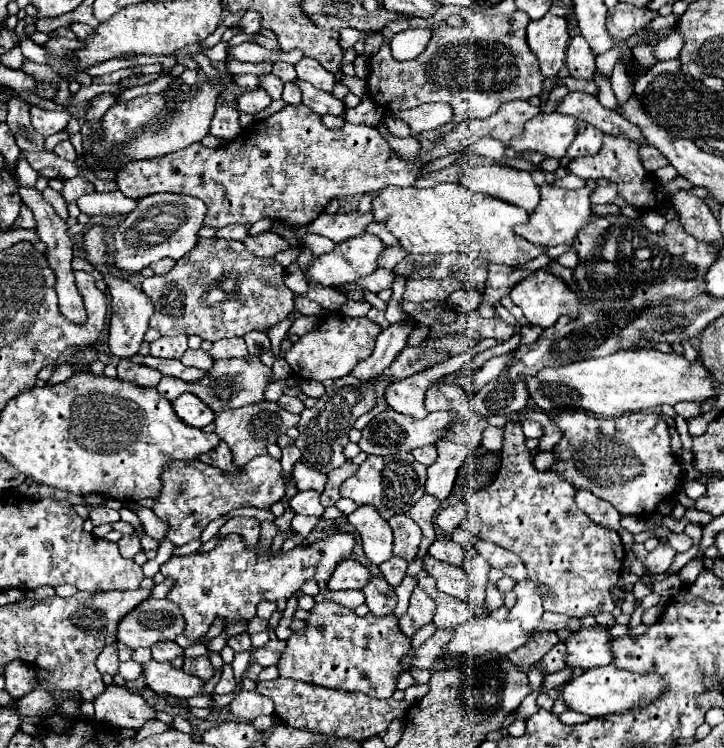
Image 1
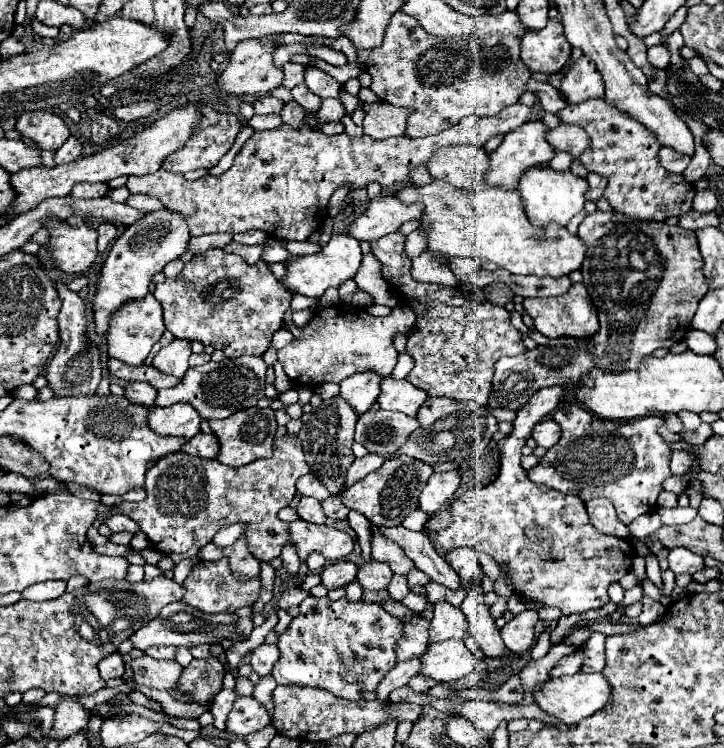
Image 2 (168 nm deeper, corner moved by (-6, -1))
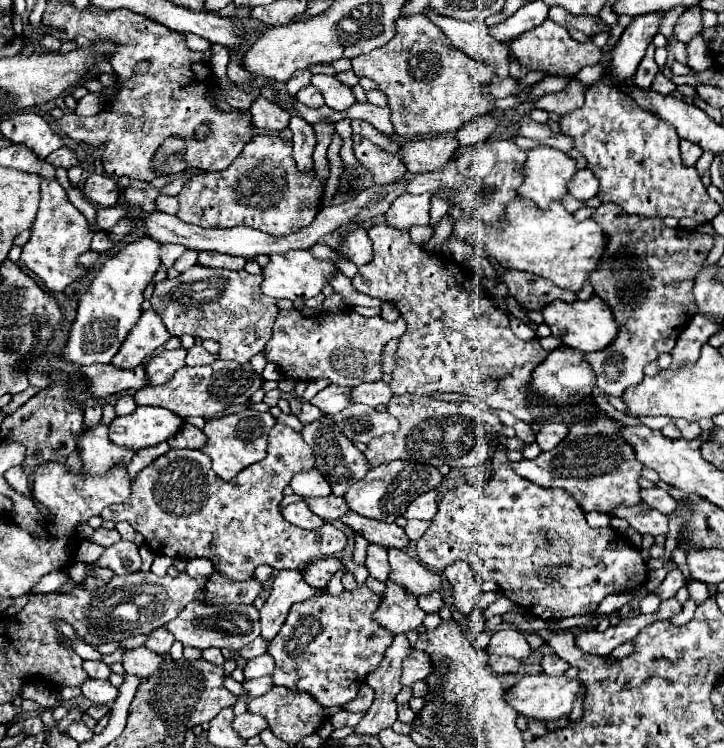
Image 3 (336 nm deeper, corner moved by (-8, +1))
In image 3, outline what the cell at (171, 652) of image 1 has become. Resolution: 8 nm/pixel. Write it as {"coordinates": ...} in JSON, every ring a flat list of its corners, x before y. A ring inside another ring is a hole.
{"coordinates":[[162,626,162,628,156,628,156,630,152,630,152,632,148,634,148,642,146,642,144,646,146,646,148,650,156,652,156,654,164,654,164,652,170,650,172,642,174,642,174,638,172,638,170,630,168,630,166,626]]}

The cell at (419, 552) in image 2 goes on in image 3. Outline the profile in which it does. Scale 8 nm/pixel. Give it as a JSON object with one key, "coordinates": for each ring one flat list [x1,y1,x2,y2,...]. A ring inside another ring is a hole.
{"coordinates":[[348,510,340,518,340,522,346,524,356,534,362,534,368,542,382,544,386,548,400,548,400,550,408,546,408,538,406,538,404,530,396,524,388,524,382,520,370,520,370,518,364,518,352,510]]}

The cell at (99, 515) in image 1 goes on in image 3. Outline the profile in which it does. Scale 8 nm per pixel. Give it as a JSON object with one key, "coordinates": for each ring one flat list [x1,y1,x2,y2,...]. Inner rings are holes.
{"coordinates":[[118,522,118,524,116,524,116,530,120,532,122,540,130,540,130,542,134,542,136,546,142,546,142,544,144,544,142,534,136,534,136,530,132,530,132,526,130,526,128,522]]}

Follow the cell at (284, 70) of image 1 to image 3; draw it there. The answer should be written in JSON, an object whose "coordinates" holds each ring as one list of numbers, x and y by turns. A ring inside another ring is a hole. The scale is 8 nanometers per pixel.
{"coordinates":[[298,70,288,82,286,82,286,88,290,92,290,96,298,94,298,90,302,90,304,86,308,86,312,80,312,72,310,70]]}

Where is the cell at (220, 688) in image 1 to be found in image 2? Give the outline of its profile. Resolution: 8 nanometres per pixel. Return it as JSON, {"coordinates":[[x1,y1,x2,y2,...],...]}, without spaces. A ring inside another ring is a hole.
{"coordinates":[[220,690,214,698,214,704,210,706,210,714,214,716,214,726,218,730,224,730,228,712,232,710,232,704,236,700,236,690]]}

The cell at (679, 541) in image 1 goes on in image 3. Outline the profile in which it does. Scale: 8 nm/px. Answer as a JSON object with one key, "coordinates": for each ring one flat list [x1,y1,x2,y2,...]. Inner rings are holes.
{"coordinates":[[648,488,648,490,640,490,640,498,642,502,646,502,650,508,660,510,662,514,666,514,670,518,670,514,676,512,676,500,670,498,670,494,662,488]]}

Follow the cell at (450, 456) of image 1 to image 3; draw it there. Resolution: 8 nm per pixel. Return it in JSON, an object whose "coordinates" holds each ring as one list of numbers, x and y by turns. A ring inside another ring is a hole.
{"coordinates":[[438,490,426,492,420,498,416,498,408,510,402,514,406,520,432,520,436,516,436,498,438,498]]}

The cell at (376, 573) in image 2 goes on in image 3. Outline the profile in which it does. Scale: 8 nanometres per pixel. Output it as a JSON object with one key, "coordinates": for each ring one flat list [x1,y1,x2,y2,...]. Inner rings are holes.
{"coordinates":[[370,544,368,546,368,558,366,558,366,568,370,572,370,576,374,576,380,582,388,580,388,572,390,572,390,564,388,564,388,556,386,556,386,548,380,544]]}

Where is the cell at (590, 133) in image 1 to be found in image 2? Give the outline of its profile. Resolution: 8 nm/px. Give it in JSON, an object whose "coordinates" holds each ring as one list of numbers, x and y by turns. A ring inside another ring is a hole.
{"coordinates":[[560,124,558,128,550,130,546,134,546,140,562,152,572,154,574,158,580,158,582,152,590,146,590,138,586,136,586,132,582,132,582,128,578,128,576,124]]}

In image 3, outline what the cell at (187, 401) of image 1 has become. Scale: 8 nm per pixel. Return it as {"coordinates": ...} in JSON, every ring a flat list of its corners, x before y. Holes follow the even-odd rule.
{"coordinates":[[140,406,132,414,114,418,110,422,110,438,118,446,142,450,168,440,180,430,182,424,184,420,170,410,156,406]]}

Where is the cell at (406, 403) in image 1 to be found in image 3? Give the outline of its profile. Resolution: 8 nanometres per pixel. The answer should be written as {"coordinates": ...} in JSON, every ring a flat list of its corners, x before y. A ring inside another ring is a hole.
{"coordinates":[[366,382,360,386,352,388,352,402,362,402,366,406,378,406,378,404,388,404,388,400,392,398,392,390,386,382]]}

